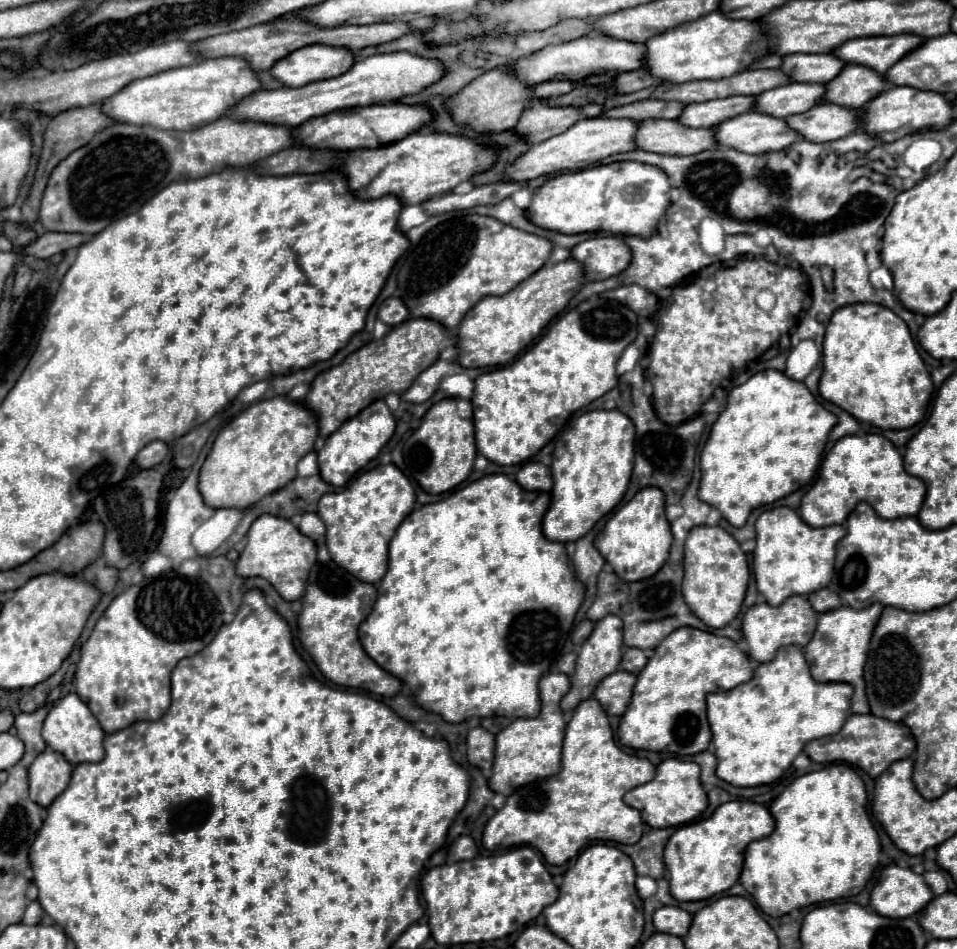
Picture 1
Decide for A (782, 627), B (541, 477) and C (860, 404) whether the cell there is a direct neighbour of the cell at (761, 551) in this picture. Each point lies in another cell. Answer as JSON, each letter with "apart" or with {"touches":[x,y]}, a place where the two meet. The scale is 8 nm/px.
{"A":{"touches":[783,601]},"B":"apart","C":"apart"}

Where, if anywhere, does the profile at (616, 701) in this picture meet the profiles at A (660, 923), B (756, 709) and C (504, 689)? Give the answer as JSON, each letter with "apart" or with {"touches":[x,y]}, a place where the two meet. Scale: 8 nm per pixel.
{"A":"apart","B":"apart","C":"apart"}

